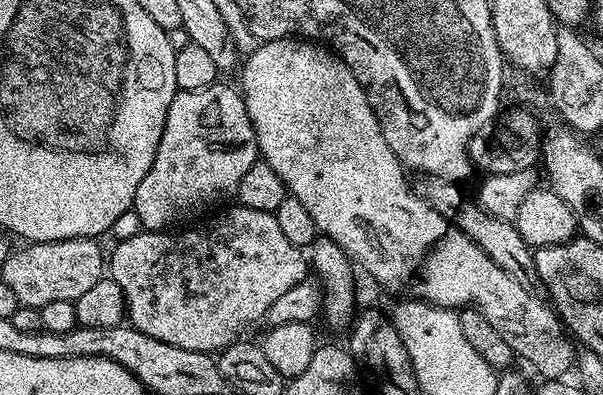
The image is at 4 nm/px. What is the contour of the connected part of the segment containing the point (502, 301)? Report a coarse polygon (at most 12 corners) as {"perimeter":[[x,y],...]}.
{"perimeter":[[260,42],[260,160],[353,272],[478,309],[542,378],[574,368],[532,301],[409,183],[356,73]]}

